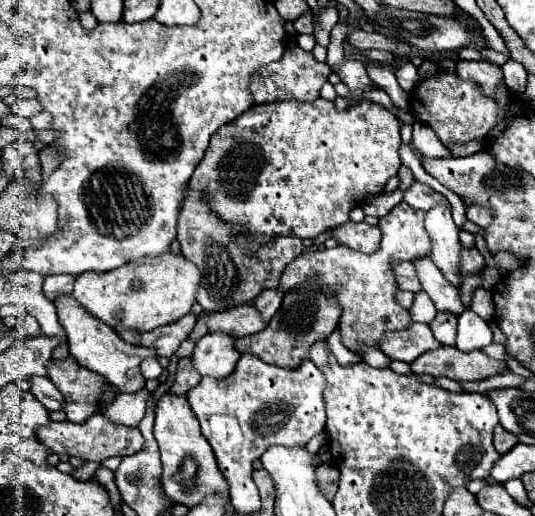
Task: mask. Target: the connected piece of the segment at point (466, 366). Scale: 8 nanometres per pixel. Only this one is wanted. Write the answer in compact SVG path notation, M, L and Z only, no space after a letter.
M441 346L433 352L425 352L411 364L411 372L421 376L421 374L431 374L433 378L447 376L455 382L479 382L487 380L491 376L507 372L507 366L489 358L485 352L461 352L455 346Z

